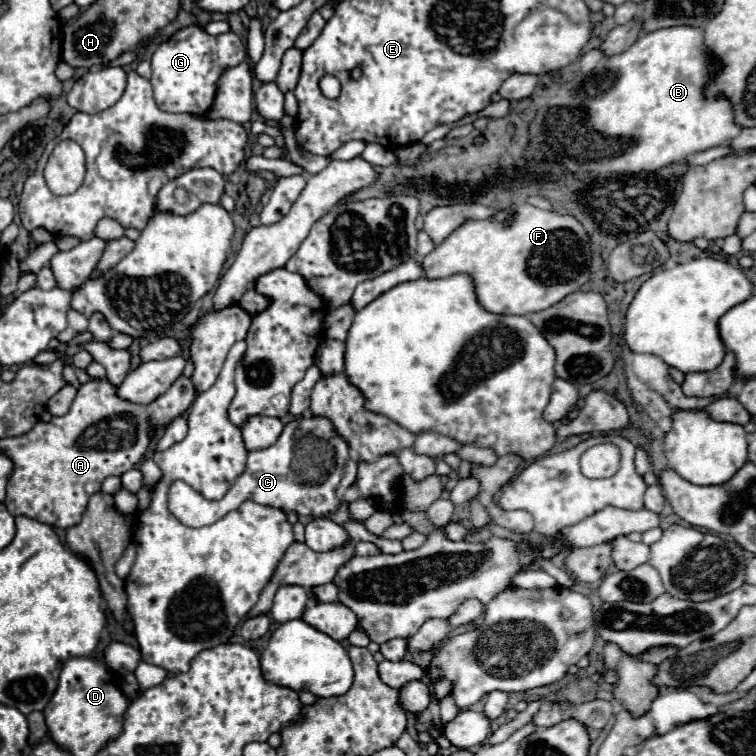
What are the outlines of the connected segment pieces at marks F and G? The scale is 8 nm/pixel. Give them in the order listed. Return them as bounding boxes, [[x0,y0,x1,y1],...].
[[421,204,591,316],[151,26,245,116]]

